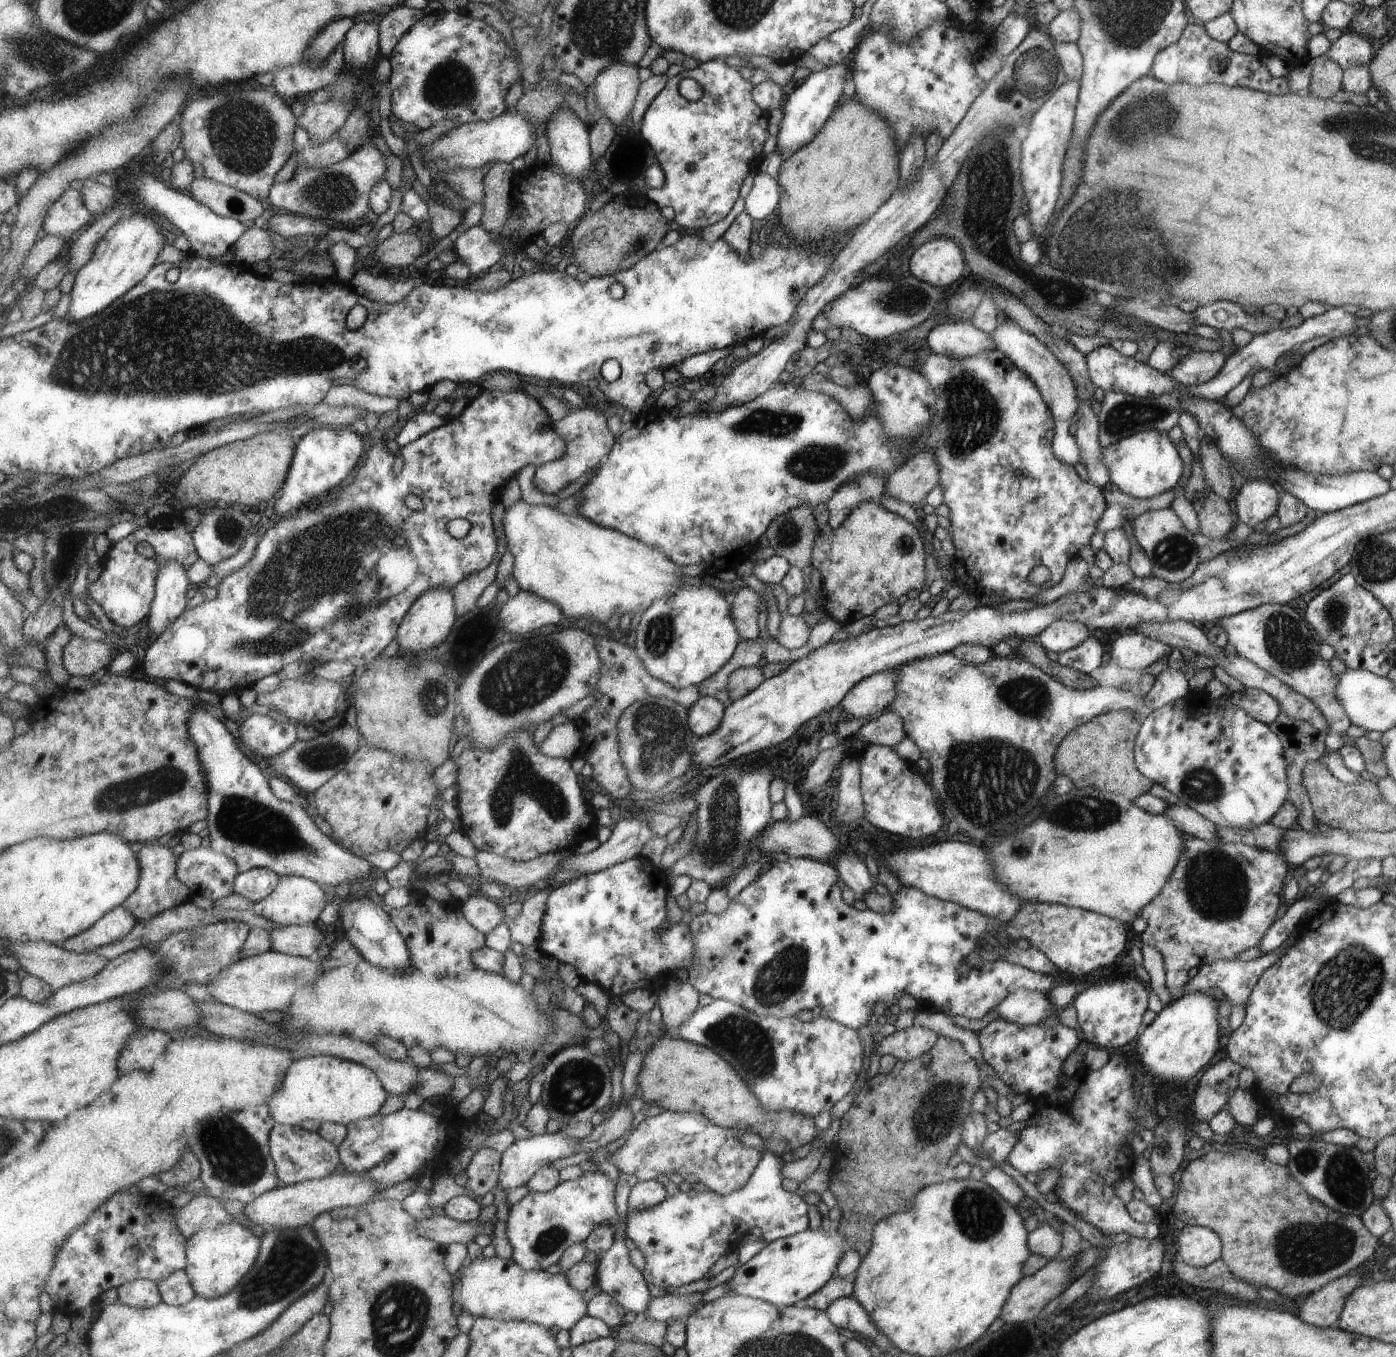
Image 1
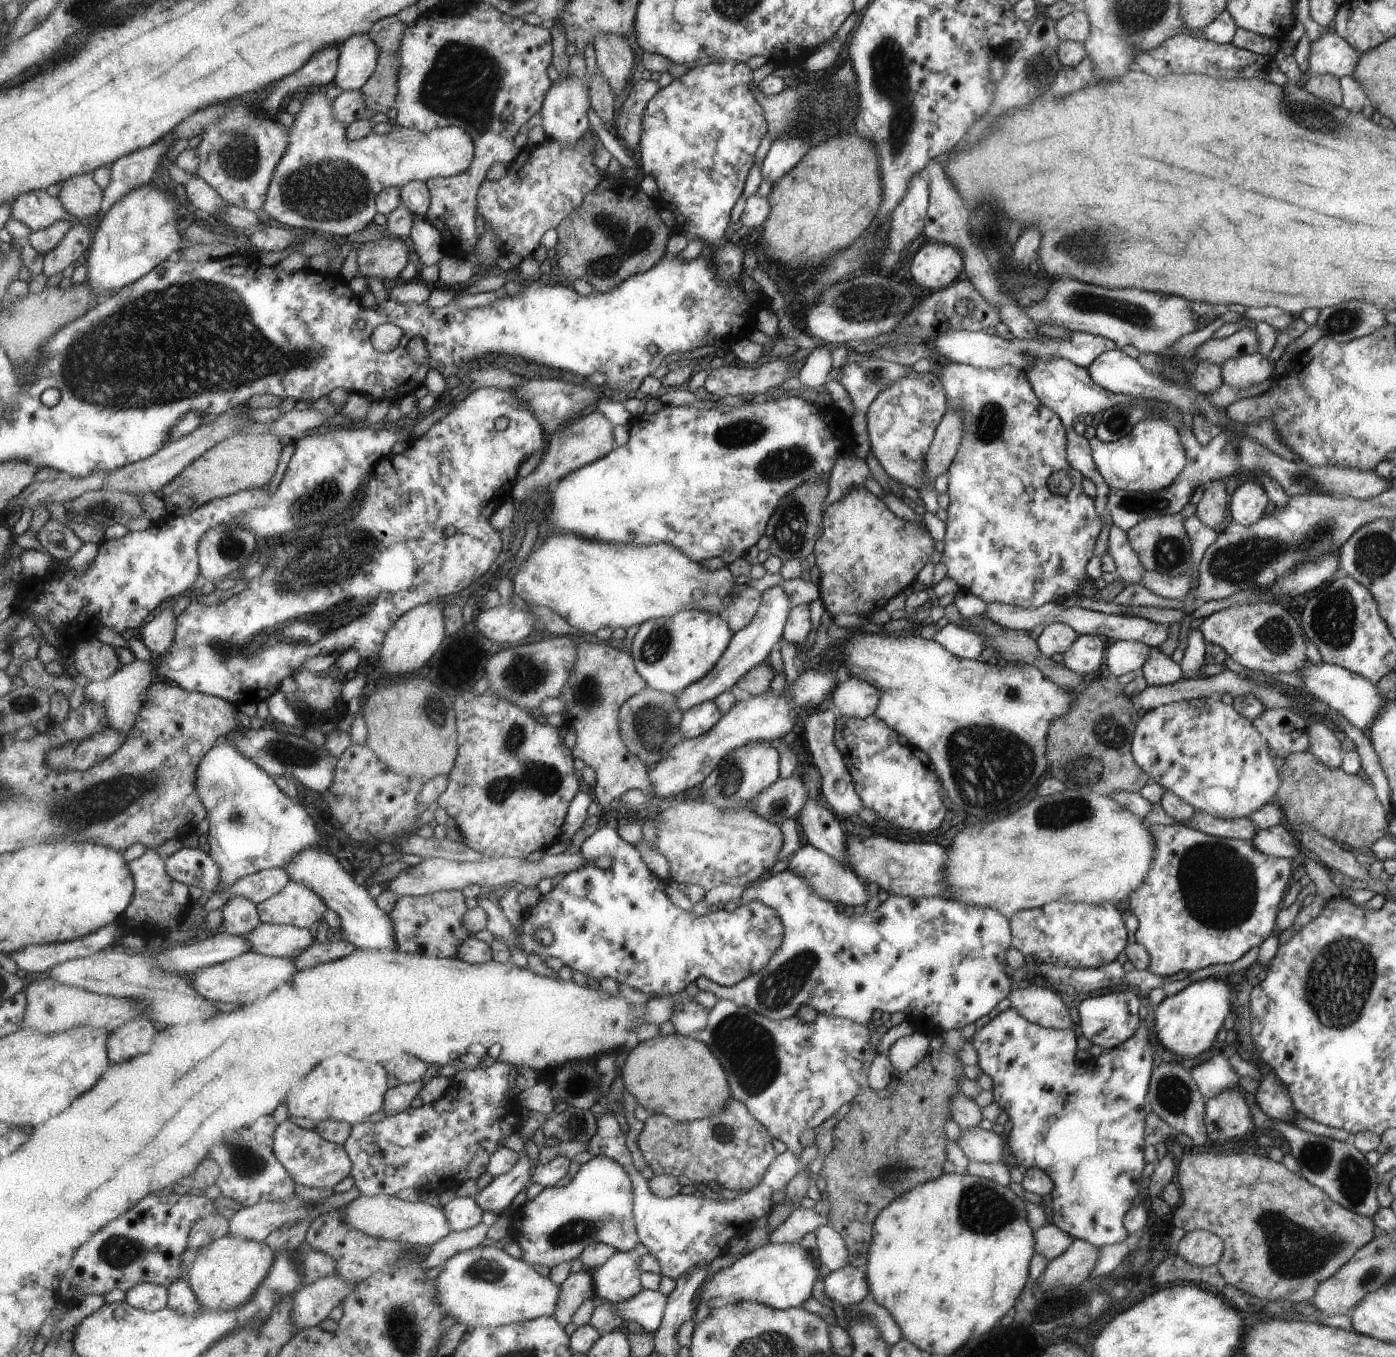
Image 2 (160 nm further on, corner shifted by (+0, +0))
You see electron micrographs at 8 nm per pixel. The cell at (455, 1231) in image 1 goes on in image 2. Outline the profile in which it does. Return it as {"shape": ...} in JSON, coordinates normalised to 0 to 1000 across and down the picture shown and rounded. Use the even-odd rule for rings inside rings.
{"shape":[[[259,880],[244,892],[246,892],[247,901],[253,905],[262,908],[266,912],[284,915],[296,919],[310,918],[324,907],[318,889],[313,890],[313,889],[310,889],[307,886],[303,886],[303,884],[293,886],[289,885],[282,881],[264,882]]]}

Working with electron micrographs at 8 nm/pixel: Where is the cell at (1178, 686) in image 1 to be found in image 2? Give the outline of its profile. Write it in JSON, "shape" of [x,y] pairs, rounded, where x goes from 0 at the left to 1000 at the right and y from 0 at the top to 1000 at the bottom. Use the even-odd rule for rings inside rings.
{"shape":[[[822,477],[822,483],[816,492],[816,497],[826,506],[839,504],[847,497],[845,489],[832,481],[830,477]]]}

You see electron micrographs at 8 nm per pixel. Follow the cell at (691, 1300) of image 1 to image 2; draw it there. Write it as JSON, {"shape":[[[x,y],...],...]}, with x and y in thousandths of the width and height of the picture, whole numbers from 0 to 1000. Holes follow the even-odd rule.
{"shape":[[[461,950],[446,960],[440,960],[448,975],[456,974],[462,981],[470,982],[474,976],[479,954],[471,951]]]}

